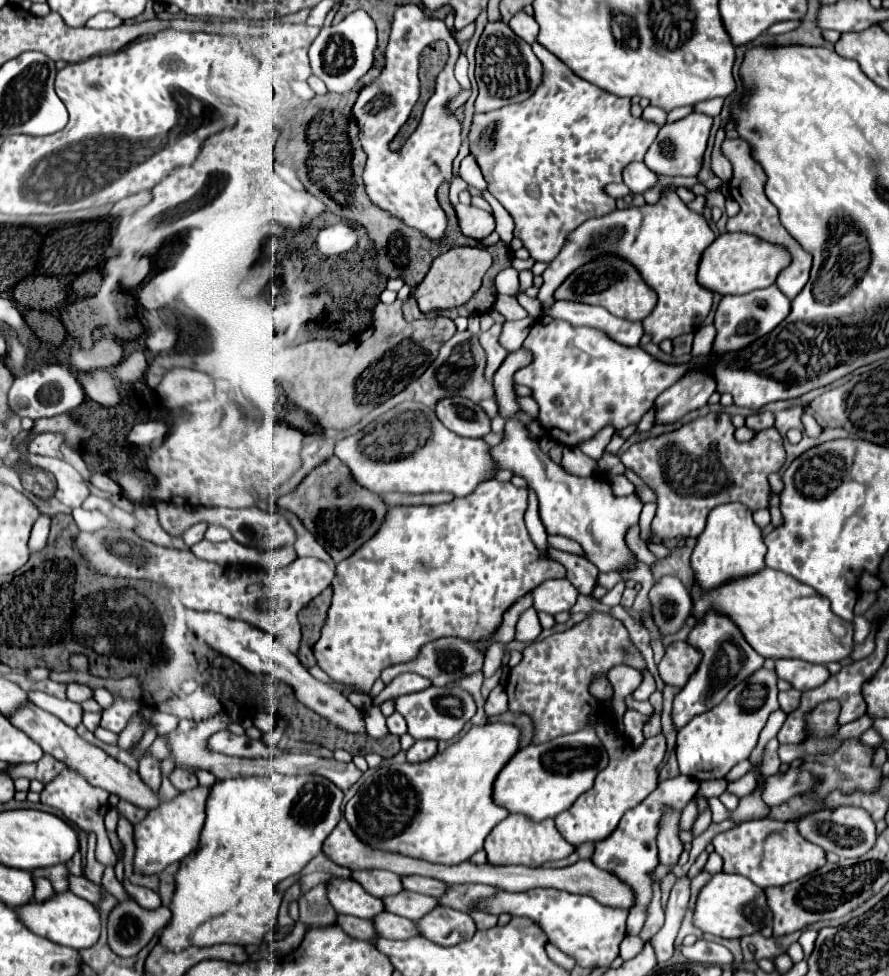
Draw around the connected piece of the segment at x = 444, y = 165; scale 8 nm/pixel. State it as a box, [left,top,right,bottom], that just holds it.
[354,5,460,239]

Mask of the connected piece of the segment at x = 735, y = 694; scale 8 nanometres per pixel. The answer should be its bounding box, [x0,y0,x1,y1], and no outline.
[676,669,780,781]

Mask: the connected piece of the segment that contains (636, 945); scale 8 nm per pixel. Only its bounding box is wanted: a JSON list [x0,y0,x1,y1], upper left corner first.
[620,935,644,959]

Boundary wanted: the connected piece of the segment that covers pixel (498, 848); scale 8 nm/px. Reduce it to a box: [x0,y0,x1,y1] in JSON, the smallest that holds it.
[484,815,574,867]

